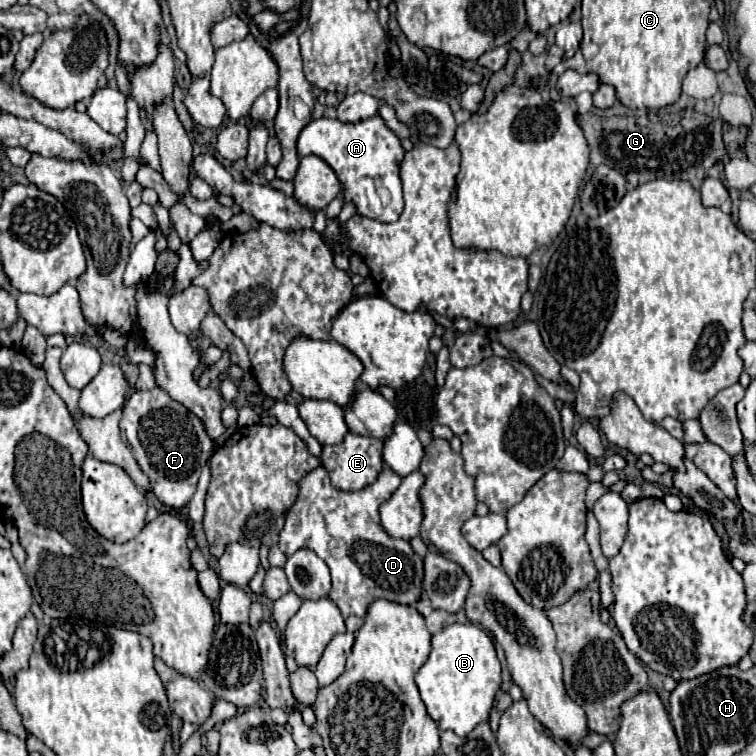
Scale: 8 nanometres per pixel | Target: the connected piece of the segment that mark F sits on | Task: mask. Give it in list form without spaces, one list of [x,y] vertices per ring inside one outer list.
[[[156,387],[152,391],[134,391],[130,395],[122,411],[120,433],[122,441],[132,447],[136,463],[150,479],[152,493],[168,507],[184,507],[196,493],[200,471],[216,447],[216,441],[204,431],[204,423]]]

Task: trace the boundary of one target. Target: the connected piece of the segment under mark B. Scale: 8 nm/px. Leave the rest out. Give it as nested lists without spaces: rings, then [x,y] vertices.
[[[454,623],[432,635],[430,657],[416,673],[416,685],[430,717],[440,729],[452,729],[460,737],[488,721],[500,683],[500,661],[494,643],[488,633],[474,623]]]

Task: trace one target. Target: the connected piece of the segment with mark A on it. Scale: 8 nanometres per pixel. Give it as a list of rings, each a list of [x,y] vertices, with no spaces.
[[[380,115],[360,123],[340,123],[330,117],[314,119],[298,137],[298,155],[316,155],[324,159],[342,183],[344,203],[354,203],[358,215],[382,223],[394,223],[400,217],[404,199],[398,173],[404,159],[404,149],[398,135],[392,135],[392,131],[384,127],[384,119],[380,119]]]

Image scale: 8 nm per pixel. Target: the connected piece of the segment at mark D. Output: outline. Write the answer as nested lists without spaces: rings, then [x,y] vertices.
[[[324,467],[310,471],[300,481],[298,499],[286,515],[278,547],[286,555],[302,547],[312,549],[332,569],[332,589],[328,597],[344,617],[364,617],[372,599],[388,599],[404,605],[414,605],[422,599],[424,559],[416,555],[408,541],[390,537],[380,527],[380,503],[384,503],[400,483],[402,477],[390,467],[384,467],[372,485],[352,493],[334,489]]]

